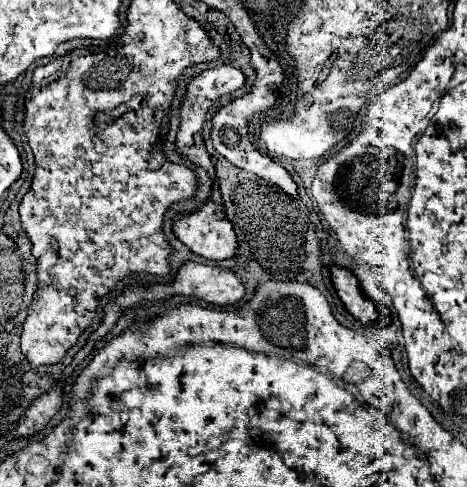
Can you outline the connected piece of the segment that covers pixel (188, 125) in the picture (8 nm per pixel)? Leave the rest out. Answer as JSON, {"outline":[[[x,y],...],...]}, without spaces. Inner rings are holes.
{"outline":[[[228,64],[220,66],[220,68],[212,68],[212,70],[206,70],[202,72],[200,76],[192,78],[188,82],[188,94],[182,102],[182,108],[180,108],[180,130],[178,130],[178,136],[176,136],[176,144],[178,144],[178,152],[188,156],[194,164],[202,166],[202,168],[212,168],[214,170],[214,164],[210,162],[210,156],[206,152],[206,146],[204,146],[204,138],[202,138],[202,130],[204,130],[204,120],[206,120],[206,112],[226,94],[230,92],[236,92],[238,88],[244,86],[244,74],[238,70],[238,68],[232,68]]]}

